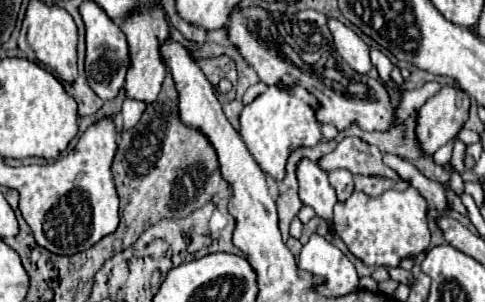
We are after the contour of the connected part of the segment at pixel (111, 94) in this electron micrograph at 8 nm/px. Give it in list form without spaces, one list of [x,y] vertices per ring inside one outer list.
[[[84,1],[80,5],[80,15],[82,15],[84,25],[86,25],[86,77],[88,77],[88,85],[102,101],[114,99],[120,93],[120,89],[124,87],[124,79],[126,79],[126,73],[130,69],[126,35],[122,33],[118,23],[114,23],[106,15],[106,11],[94,1]]]

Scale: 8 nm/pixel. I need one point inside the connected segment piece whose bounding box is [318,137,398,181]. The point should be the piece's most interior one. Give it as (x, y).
(353, 154)

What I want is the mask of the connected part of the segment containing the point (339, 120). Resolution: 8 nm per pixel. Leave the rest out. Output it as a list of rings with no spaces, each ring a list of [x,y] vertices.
[[[234,7],[224,29],[228,41],[258,73],[262,83],[296,83],[316,95],[320,101],[320,109],[316,111],[320,123],[332,123],[338,131],[344,131],[352,123],[364,131],[390,131],[396,123],[396,107],[390,103],[386,85],[380,79],[360,75],[344,65],[336,53],[326,21],[326,15],[312,9],[280,13],[262,7]]]

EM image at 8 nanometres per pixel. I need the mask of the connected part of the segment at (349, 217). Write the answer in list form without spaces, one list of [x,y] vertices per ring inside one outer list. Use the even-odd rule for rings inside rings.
[[[412,186],[404,191],[390,189],[378,197],[354,191],[344,203],[336,203],[334,227],[350,253],[366,265],[398,267],[404,259],[412,259],[428,249],[428,201]]]

